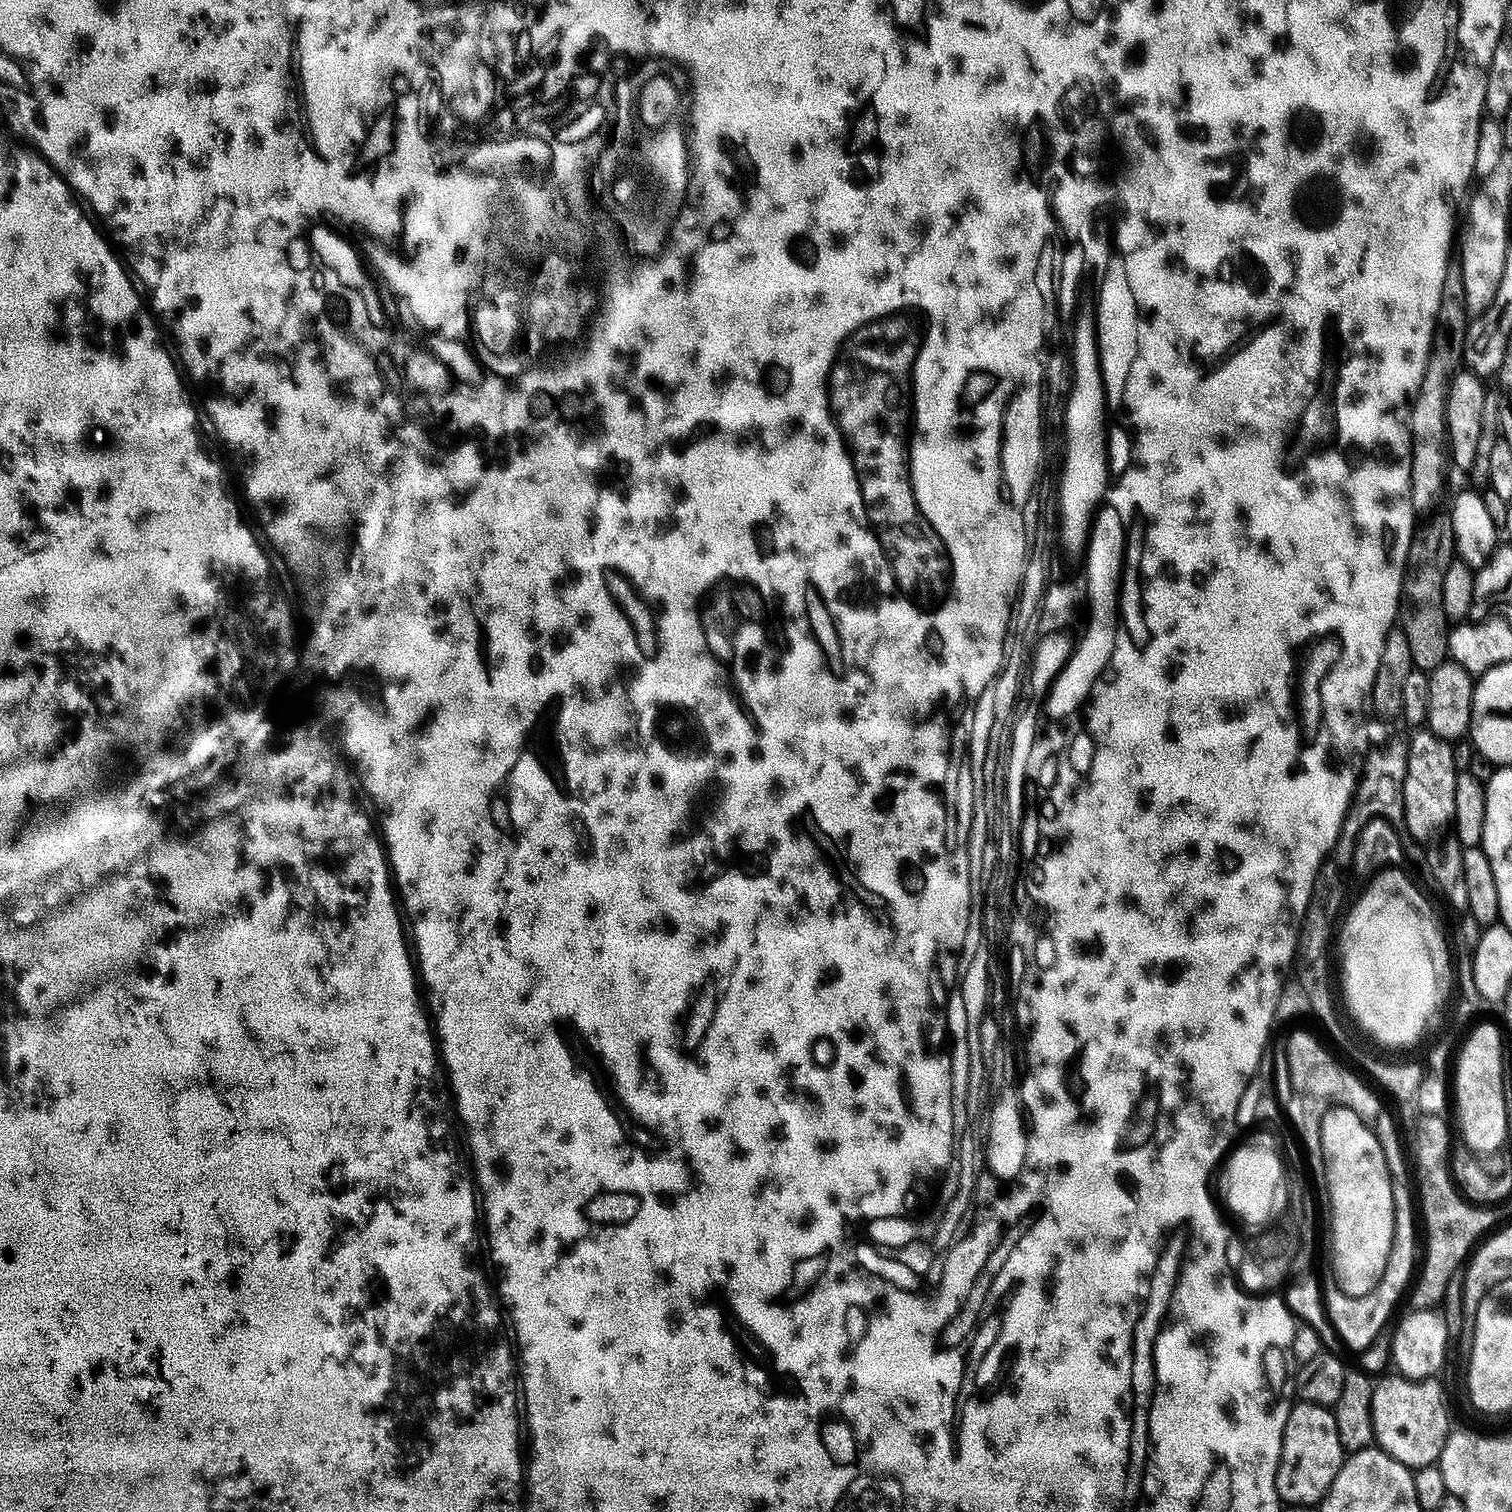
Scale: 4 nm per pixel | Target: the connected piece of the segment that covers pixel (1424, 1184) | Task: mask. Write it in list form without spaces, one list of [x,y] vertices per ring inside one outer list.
[[[1447,1167],[1425,1172],[1422,1179],[1424,1181],[1421,1182],[1420,1188],[1418,1184],[1418,1212],[1422,1217],[1423,1235],[1424,1232],[1428,1235],[1428,1245],[1425,1248],[1423,1245],[1422,1263],[1411,1285],[1410,1297],[1412,1296],[1413,1309],[1432,1310],[1443,1305],[1446,1286],[1450,1286],[1450,1277],[1465,1267],[1478,1241],[1489,1230],[1495,1229],[1497,1224],[1496,1212],[1492,1209],[1495,1207],[1481,1206],[1479,1203],[1465,1200]]]

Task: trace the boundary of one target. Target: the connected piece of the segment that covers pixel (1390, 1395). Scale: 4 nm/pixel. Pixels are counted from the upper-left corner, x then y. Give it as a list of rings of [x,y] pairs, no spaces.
[[[1399,1374],[1377,1379],[1372,1390],[1375,1443],[1386,1454],[1410,1469],[1424,1468],[1439,1461],[1448,1441],[1448,1404],[1439,1379],[1410,1380]]]

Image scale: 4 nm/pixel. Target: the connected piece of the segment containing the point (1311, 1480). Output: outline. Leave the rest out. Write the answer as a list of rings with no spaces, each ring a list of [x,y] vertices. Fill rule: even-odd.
[[[1293,1403],[1282,1434],[1282,1454],[1276,1471],[1276,1489],[1285,1505],[1319,1505],[1324,1499],[1338,1470],[1344,1465],[1346,1453],[1338,1438],[1338,1422],[1332,1408],[1317,1404]]]

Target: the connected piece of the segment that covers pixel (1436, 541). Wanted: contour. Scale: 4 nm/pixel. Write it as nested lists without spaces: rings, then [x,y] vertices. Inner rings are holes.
[[[1451,515],[1436,517],[1432,525],[1424,533],[1413,535],[1412,545],[1408,551],[1408,562],[1404,566],[1404,587],[1402,589],[1402,599],[1400,601],[1400,611],[1398,613],[1399,627],[1404,629],[1406,642],[1410,642],[1410,658],[1413,669],[1420,669],[1424,673],[1429,673],[1433,668],[1443,664],[1449,659],[1448,654],[1448,633],[1450,631],[1450,621],[1446,610],[1442,610],[1442,581],[1446,579],[1446,566],[1454,559],[1456,543],[1454,542],[1454,530],[1452,529]]]

